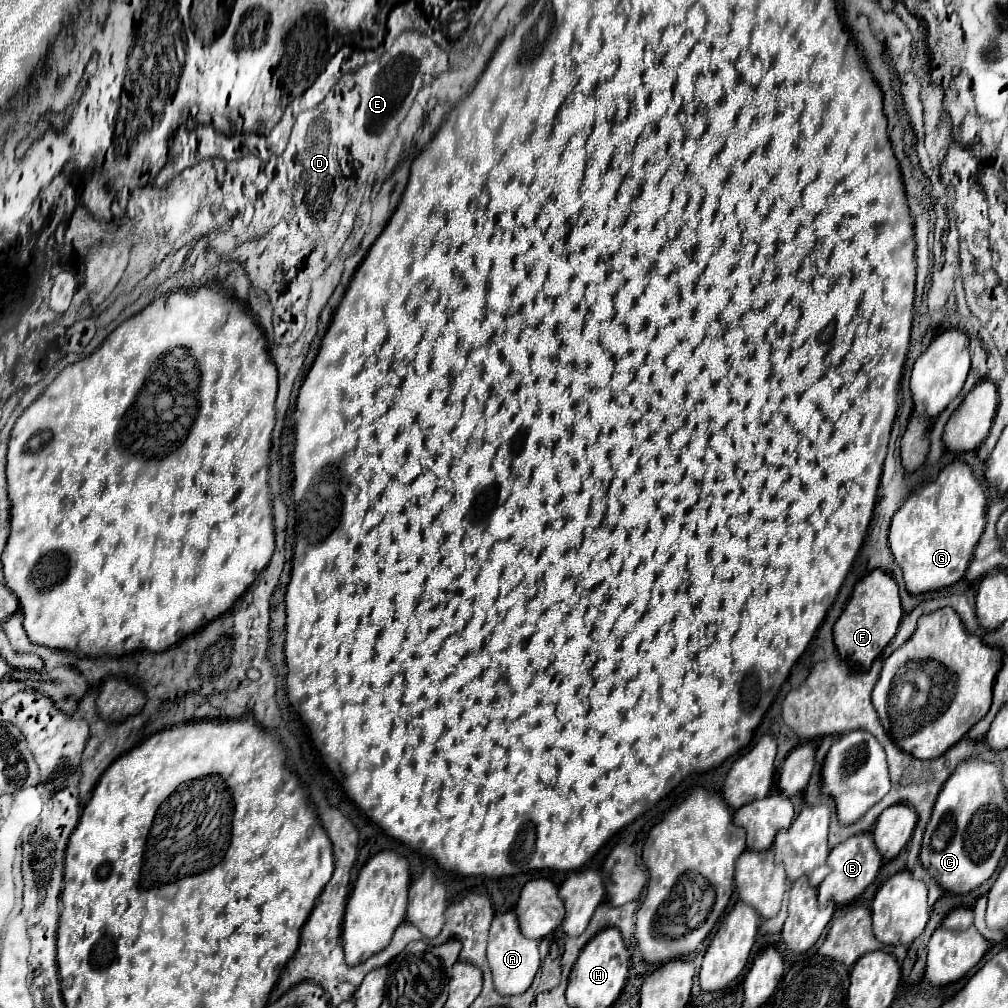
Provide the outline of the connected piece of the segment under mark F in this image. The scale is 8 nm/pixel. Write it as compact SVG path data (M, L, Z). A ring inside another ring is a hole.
M873 570L861 582L857 582L847 608L835 622L833 642L841 660L853 662L863 670L869 670L873 660L883 652L883 648L895 636L901 618L903 618L903 608L901 608L899 588L895 580L887 572Z

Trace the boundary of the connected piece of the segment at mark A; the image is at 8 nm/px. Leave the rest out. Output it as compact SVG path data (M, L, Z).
M511 912L497 914L491 922L489 932L489 946L487 946L487 960L493 974L493 986L501 996L519 996L529 990L535 980L535 974L541 966L541 956L537 950L537 940L525 938L521 930L517 930L517 916Z

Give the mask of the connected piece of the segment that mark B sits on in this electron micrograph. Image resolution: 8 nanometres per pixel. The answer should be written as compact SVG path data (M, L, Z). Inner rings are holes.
M859 834L859 836L849 838L847 842L841 842L837 848L833 848L827 858L827 866L831 868L831 872L819 886L819 904L825 906L825 904L833 902L835 906L841 908L841 906L847 906L853 900L857 900L865 892L865 888L875 880L875 876L881 868L881 856L877 854L871 834Z

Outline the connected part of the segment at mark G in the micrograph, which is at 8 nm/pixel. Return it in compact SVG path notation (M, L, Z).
M957 460L945 466L935 482L927 482L921 490L911 494L903 502L903 506L897 510L889 530L889 546L895 556L895 562L899 564L903 572L909 594L923 594L923 592L947 588L963 578L971 562L973 550L985 528L985 510L987 510L985 490L987 490L987 484L975 480L971 468Z

